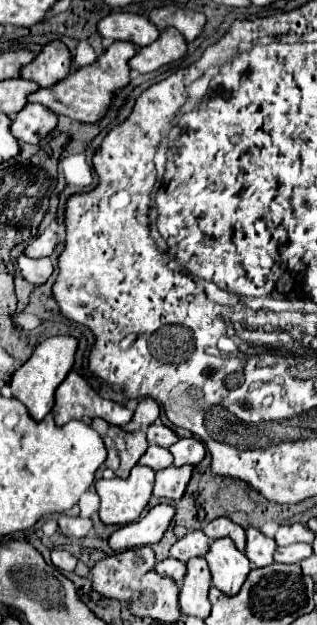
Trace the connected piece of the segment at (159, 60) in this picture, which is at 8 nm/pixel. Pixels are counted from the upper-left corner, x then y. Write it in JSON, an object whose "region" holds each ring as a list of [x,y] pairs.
{"region":[[[169,26],[161,30],[159,38],[153,44],[139,48],[139,52],[129,60],[129,68],[141,74],[147,74],[147,72],[157,70],[163,64],[179,60],[185,52],[187,52],[185,38],[181,36],[179,30]]]}

